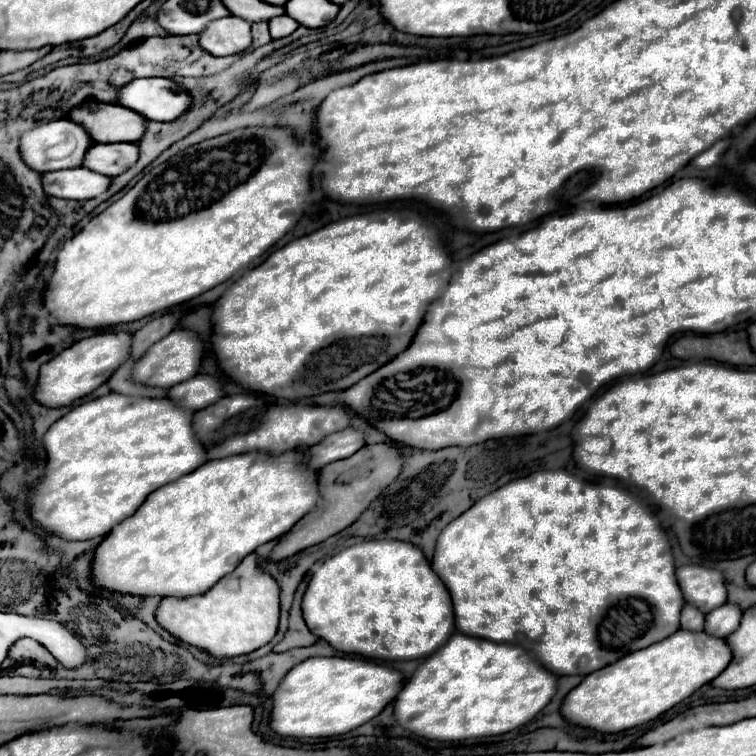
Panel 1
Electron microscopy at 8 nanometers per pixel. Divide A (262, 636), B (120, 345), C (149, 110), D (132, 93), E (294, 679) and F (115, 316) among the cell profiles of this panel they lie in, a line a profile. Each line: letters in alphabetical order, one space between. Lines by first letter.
A
B
C D
E
F

